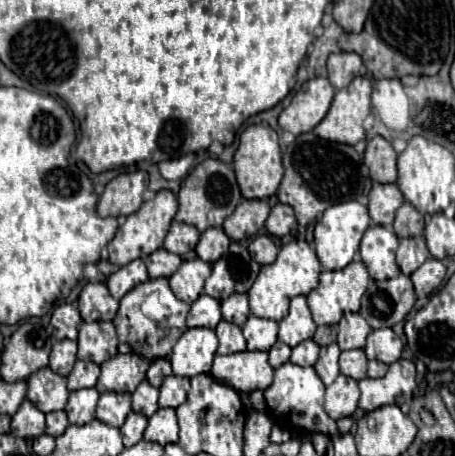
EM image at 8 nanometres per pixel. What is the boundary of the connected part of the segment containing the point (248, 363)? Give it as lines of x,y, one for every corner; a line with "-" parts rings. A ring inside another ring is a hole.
241,351
237,355
215,355
211,375
237,391
265,391
273,383
275,369
267,361
267,353

